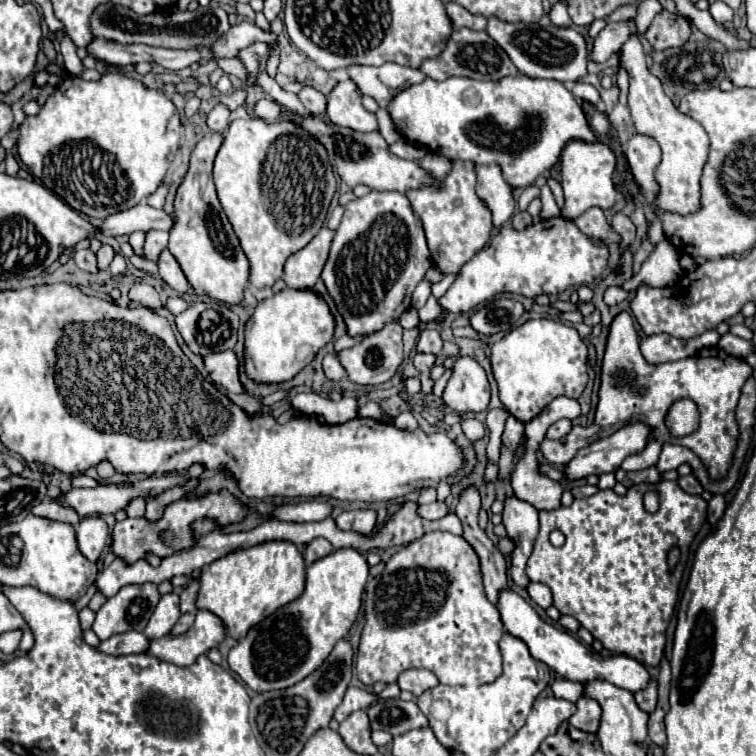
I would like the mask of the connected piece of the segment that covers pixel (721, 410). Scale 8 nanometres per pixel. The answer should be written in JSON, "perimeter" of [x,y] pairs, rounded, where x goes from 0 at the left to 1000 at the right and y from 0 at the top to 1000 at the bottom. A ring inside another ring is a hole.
{"perimeter":[[[823,413],[812,421],[807,442],[804,442],[804,455],[802,455],[802,468],[796,479],[796,508],[794,508],[794,532],[788,540],[784,562],[779,565],[759,563],[751,577],[739,582],[720,581],[714,587],[714,595],[720,606],[728,614],[746,616],[751,614],[762,598],[772,590],[783,587],[794,579],[806,577],[812,571],[792,571],[795,566],[807,563],[820,563],[831,561],[836,556],[849,556],[857,561],[862,571],[862,582],[854,590],[852,598],[831,603],[823,611],[825,622],[854,622],[865,616],[865,611],[873,603],[873,590],[878,585],[899,587],[913,593],[918,601],[926,603],[931,616],[937,622],[944,622],[944,635],[960,632],[968,606],[974,598],[976,587],[976,561],[974,561],[974,534],[979,526],[981,508],[995,497],[995,487],[987,481],[987,476],[979,476],[974,471],[960,468],[950,458],[939,463],[929,463],[921,471],[897,476],[897,479],[881,479],[870,484],[854,481],[847,468],[847,447],[841,442],[836,418]],[[899,526],[913,526],[923,537],[926,548],[926,569],[921,569],[921,577],[905,577],[905,579],[892,579],[889,574],[878,571],[878,550],[886,542],[886,537],[899,529]]]}

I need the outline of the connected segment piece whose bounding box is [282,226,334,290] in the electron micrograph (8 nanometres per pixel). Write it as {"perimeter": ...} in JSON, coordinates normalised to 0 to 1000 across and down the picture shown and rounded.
{"perimeter":[[[429,299],[399,331],[394,331],[378,344],[373,370],[378,373],[381,381],[405,384],[423,370],[423,360],[431,349],[439,312],[442,307]]]}

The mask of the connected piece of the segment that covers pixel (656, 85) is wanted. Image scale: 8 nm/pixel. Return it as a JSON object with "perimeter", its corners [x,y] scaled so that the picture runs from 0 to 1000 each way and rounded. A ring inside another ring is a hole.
{"perimeter":[[[841,42],[833,45],[831,56],[820,63],[820,85],[833,101],[833,124],[831,124],[831,140],[836,148],[836,159],[844,177],[865,183],[876,196],[876,214],[868,225],[868,238],[873,243],[870,257],[870,275],[876,280],[902,280],[913,283],[918,275],[923,275],[923,243],[926,230],[937,209],[937,180],[934,172],[915,159],[913,153],[897,148],[897,143],[889,138],[889,132],[878,124],[876,108],[860,98],[854,87],[854,71],[847,58],[847,50]]]}

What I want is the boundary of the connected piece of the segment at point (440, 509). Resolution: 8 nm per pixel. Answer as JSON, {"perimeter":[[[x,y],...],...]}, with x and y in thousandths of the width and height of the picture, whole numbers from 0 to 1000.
{"perimeter":[[[571,664],[571,667],[563,667],[563,669],[553,669],[550,677],[561,688],[579,688],[579,685],[593,680],[593,672],[590,672],[587,664]]]}

